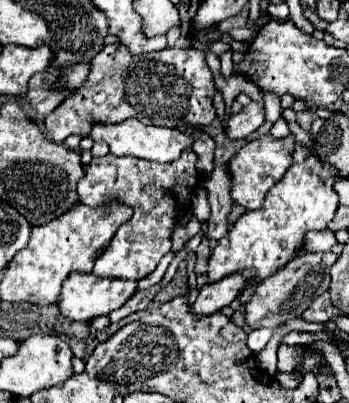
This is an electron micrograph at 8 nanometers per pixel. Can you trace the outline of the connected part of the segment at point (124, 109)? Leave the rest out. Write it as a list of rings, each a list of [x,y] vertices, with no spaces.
[[[111,44],[95,54],[85,86],[45,118],[45,128],[55,142],[63,142],[71,134],[87,136],[91,122],[115,124],[127,118],[139,118],[151,126],[165,128],[201,128],[209,126],[217,116],[213,94],[213,74],[205,64],[203,50],[165,48],[131,56],[123,44]]]

